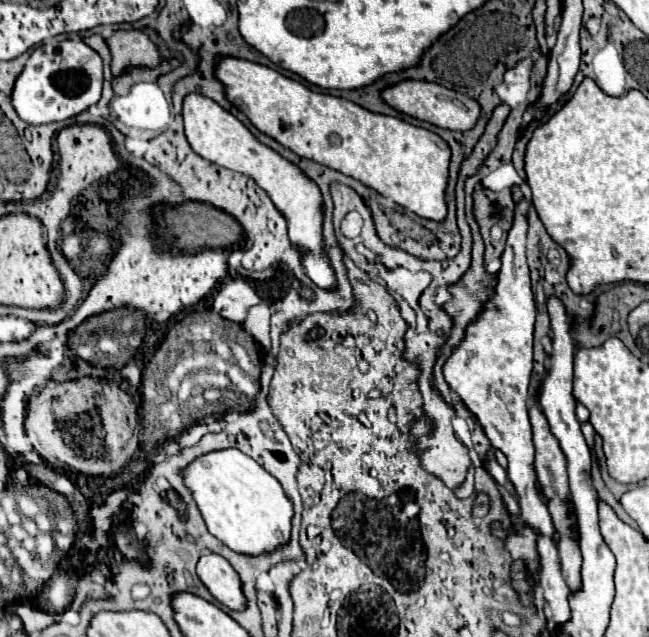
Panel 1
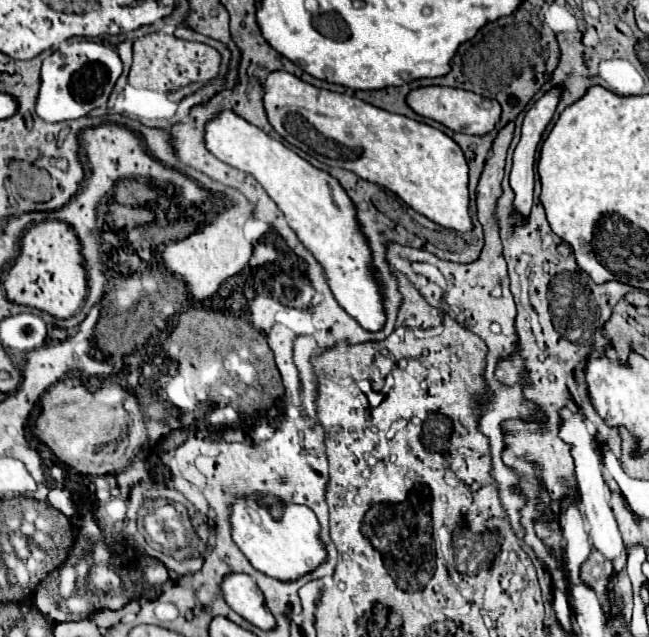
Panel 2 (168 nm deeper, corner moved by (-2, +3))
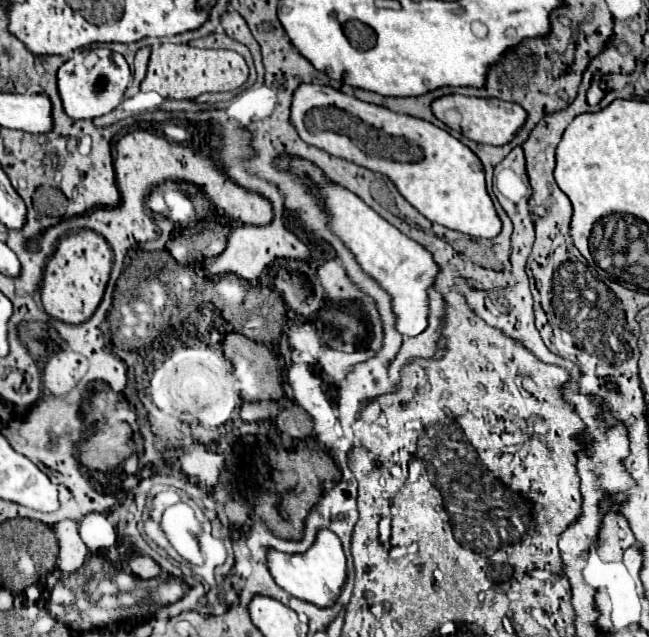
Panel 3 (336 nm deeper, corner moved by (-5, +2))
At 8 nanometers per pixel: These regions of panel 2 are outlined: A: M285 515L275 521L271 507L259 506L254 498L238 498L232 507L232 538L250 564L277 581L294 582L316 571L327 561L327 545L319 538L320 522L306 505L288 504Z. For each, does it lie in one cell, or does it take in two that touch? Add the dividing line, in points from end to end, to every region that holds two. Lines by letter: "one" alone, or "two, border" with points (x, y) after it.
A: one

